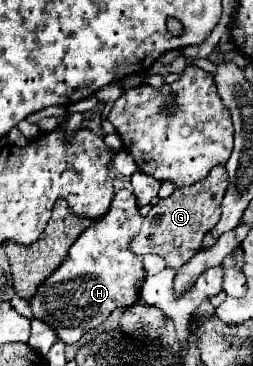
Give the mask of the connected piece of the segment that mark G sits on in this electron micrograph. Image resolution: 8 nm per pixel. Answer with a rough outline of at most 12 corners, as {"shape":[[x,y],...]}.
{"shape":[[224,166],[160,200],[130,240],[178,272],[220,220]]}

